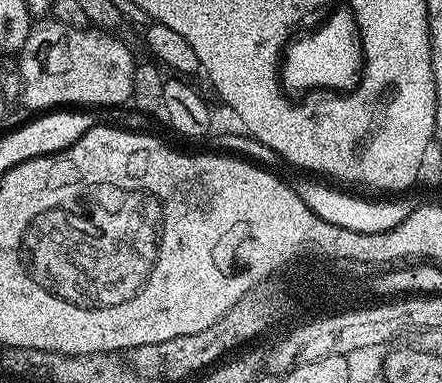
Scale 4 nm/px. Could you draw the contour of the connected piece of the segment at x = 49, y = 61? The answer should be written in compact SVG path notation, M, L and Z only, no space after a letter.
M54 19L39 24L17 54L17 72L23 80L21 105L35 109L31 111L51 111L56 107L126 106L130 102L137 58L125 42L94 27L74 29Z

